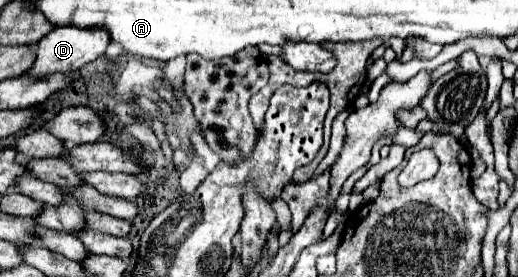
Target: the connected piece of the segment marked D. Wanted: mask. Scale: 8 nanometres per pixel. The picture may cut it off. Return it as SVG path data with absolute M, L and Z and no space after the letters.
M62 26L62 30L54 28L46 38L42 38L38 42L38 58L28 74L32 74L32 76L34 74L48 76L54 72L70 74L70 72L82 68L84 64L100 58L106 52L108 42L110 42L110 34L106 34L106 30L74 30L74 26Z

